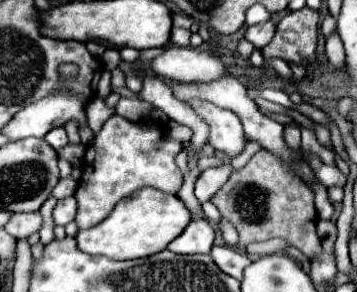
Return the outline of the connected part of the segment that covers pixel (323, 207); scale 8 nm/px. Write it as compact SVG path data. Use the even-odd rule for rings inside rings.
M320 181L316 183L316 187L312 189L316 193L316 209L318 209L318 217L320 219L330 219L332 213L334 213L334 207L328 199L328 187L322 185Z

